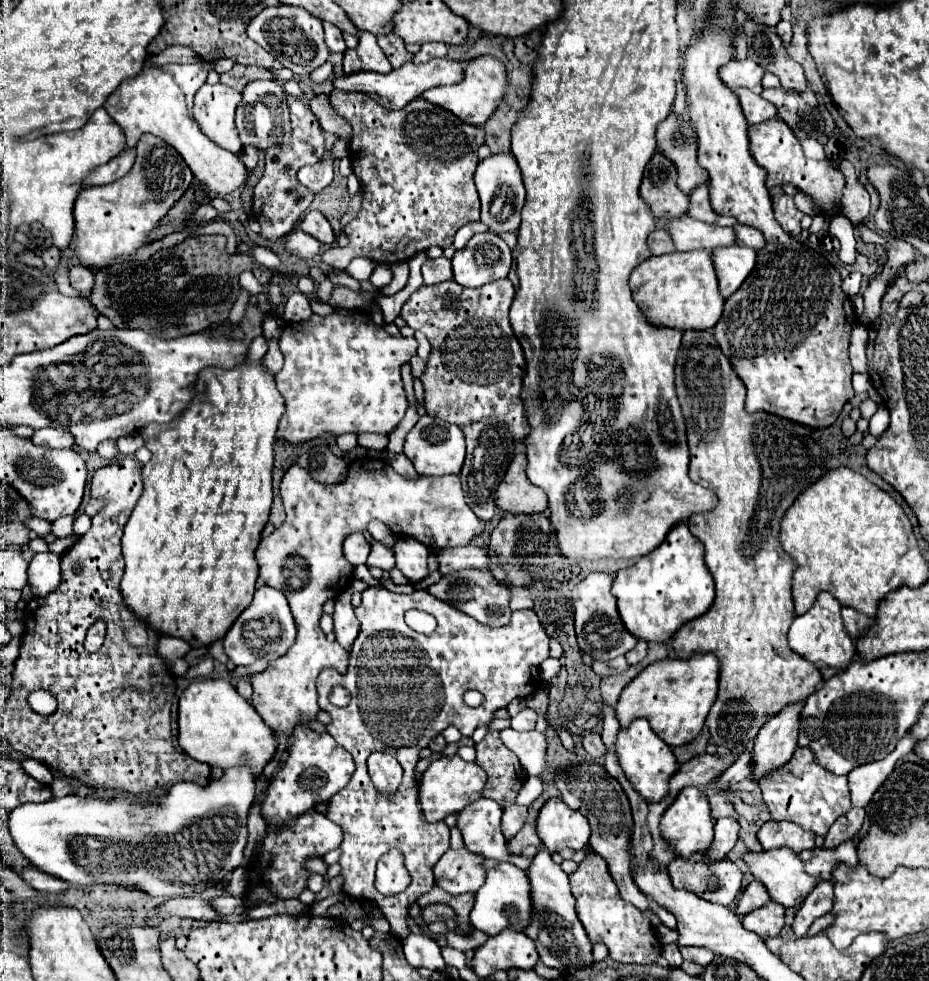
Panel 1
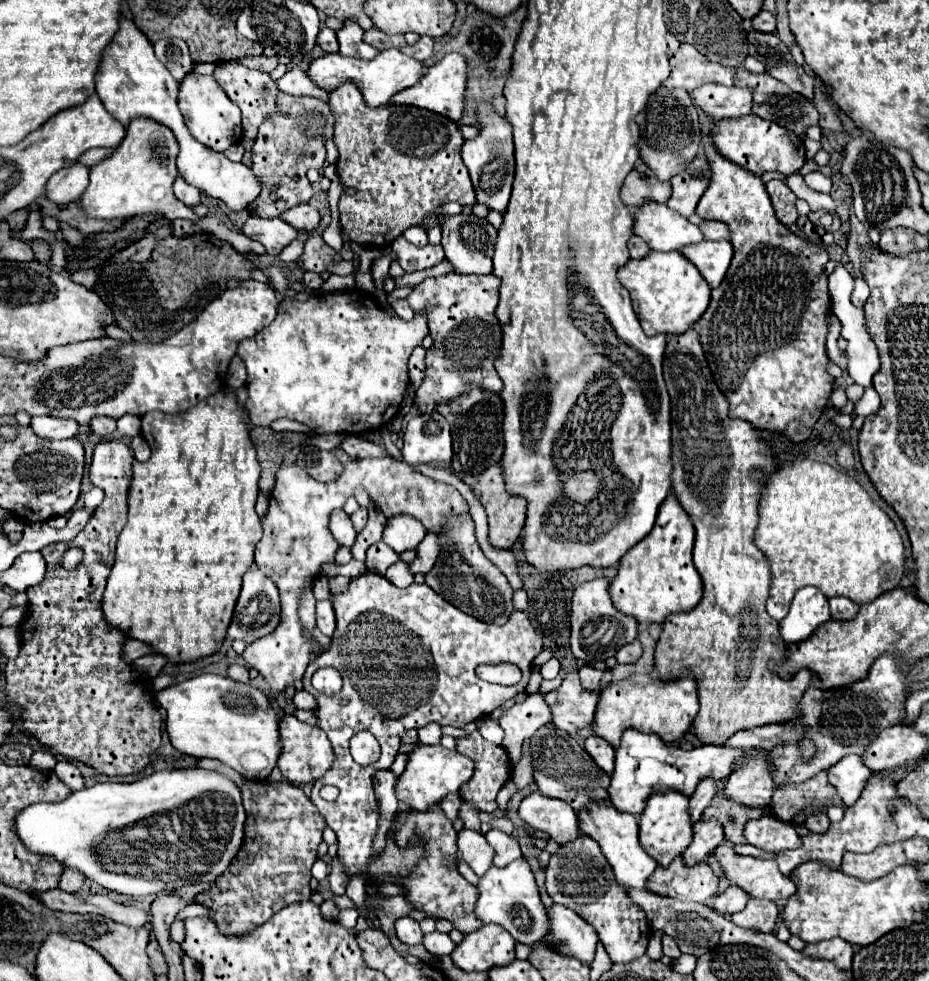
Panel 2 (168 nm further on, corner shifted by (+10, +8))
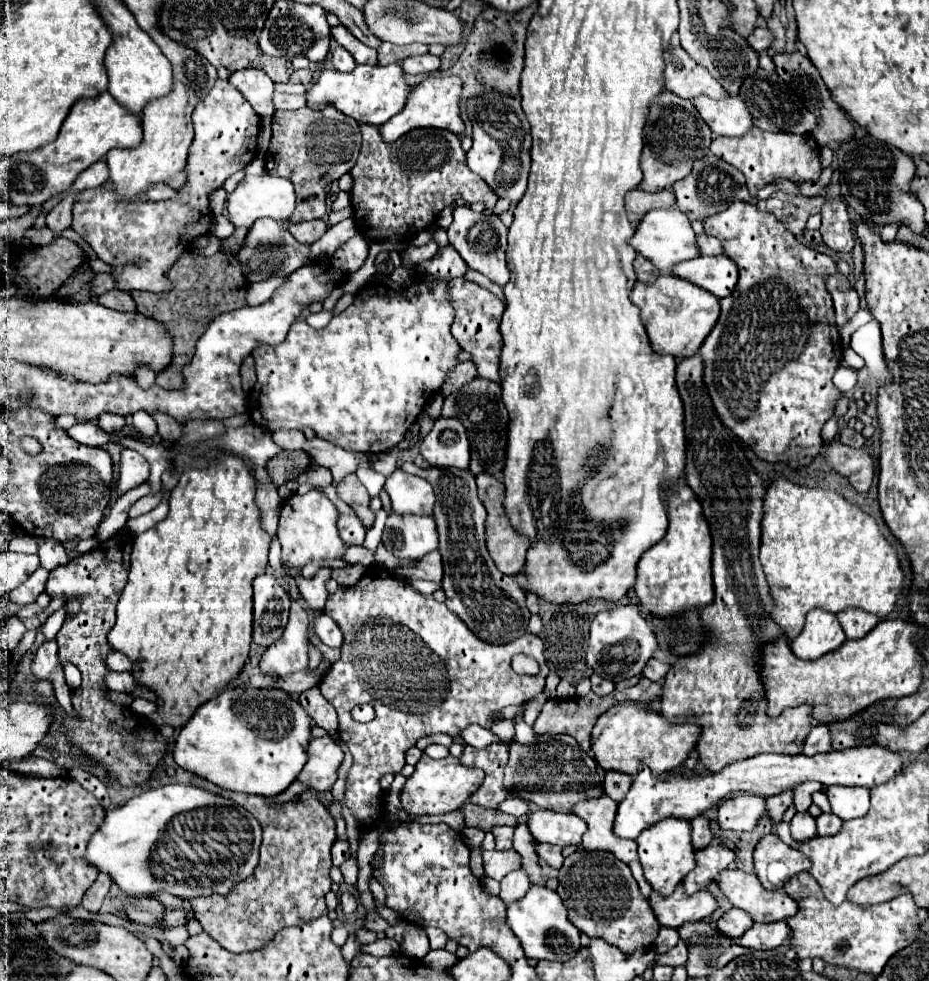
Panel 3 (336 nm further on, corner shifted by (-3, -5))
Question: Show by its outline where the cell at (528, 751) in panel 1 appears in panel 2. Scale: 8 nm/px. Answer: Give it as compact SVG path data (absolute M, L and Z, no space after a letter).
M481 718L481 720L477 720L477 730L479 730L479 734L485 740L489 740L493 744L501 744L503 742L503 728L493 718Z

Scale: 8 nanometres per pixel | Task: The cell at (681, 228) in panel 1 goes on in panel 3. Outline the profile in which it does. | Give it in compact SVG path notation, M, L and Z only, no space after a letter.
M676 207L654 209L654 211L646 213L646 217L636 227L636 233L634 233L630 245L640 255L650 259L658 267L660 273L670 273L674 265L678 265L678 263L682 263L686 259L694 259L694 257L700 255L698 245L696 245L696 233L690 227L690 219L682 211L678 211Z

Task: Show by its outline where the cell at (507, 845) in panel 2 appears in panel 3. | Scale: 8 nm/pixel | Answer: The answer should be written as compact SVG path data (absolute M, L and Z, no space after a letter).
M516 869L502 879L500 887L502 887L500 899L504 903L510 903L510 901L516 901L518 897L526 895L526 889L530 889L530 877L526 875L524 869Z

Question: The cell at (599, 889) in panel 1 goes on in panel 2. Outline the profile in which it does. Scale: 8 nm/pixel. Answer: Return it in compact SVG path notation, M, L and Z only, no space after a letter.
M581 834L577 840L559 846L545 868L545 886L555 904L571 908L597 930L599 940L613 962L627 964L645 954L651 938L645 912L637 908L637 904L629 900L627 890L617 884L611 864L605 860L599 844L593 838Z

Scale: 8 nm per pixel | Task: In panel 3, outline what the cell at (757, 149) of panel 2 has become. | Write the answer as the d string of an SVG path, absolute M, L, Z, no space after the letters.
M752 127L750 133L744 137L716 137L710 145L710 151L714 151L716 157L724 159L726 163L740 169L746 177L746 187L752 197L758 195L760 189L764 189L768 183L774 183L778 179L788 181L812 181L816 183L820 177L820 149L816 141L806 135L790 135L790 133L770 133L762 131L758 127Z

